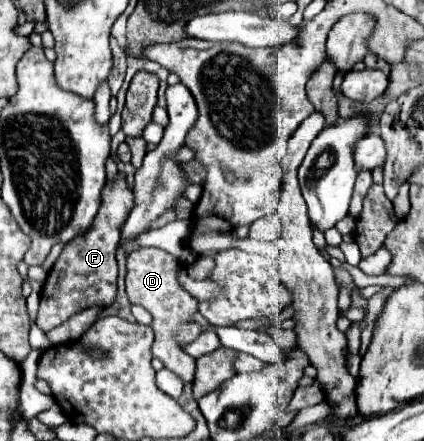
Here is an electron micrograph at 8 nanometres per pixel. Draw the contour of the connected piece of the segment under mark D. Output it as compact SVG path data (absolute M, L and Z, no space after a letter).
M154 247L138 249L138 251L130 253L126 261L128 261L126 295L128 295L130 303L138 303L138 305L146 307L154 317L152 329L156 333L156 339L152 345L152 355L158 357L164 363L164 367L170 369L172 373L176 373L184 383L192 383L194 359L182 351L182 347L176 343L174 335L180 325L192 321L192 315L198 311L198 301L194 297L190 297L190 293L178 285L178 279L176 279L178 261L170 253L166 253L162 249L154 249Z

